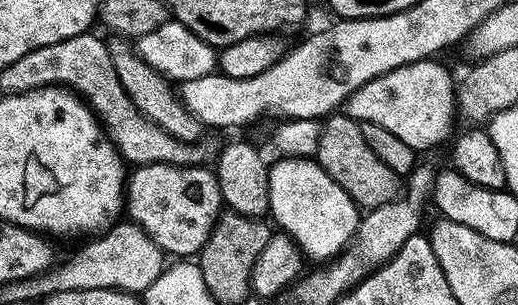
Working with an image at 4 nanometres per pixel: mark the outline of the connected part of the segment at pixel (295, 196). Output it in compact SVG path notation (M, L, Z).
M278 158L278 163L269 167L269 210L272 222L278 223L280 230L297 242L302 256L319 261L332 261L348 246L356 233L359 208L351 196L321 168L316 158Z

